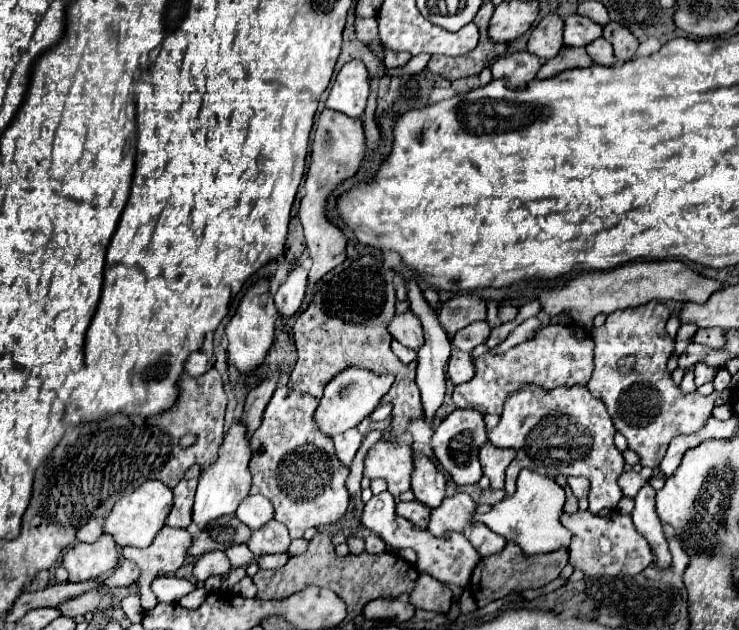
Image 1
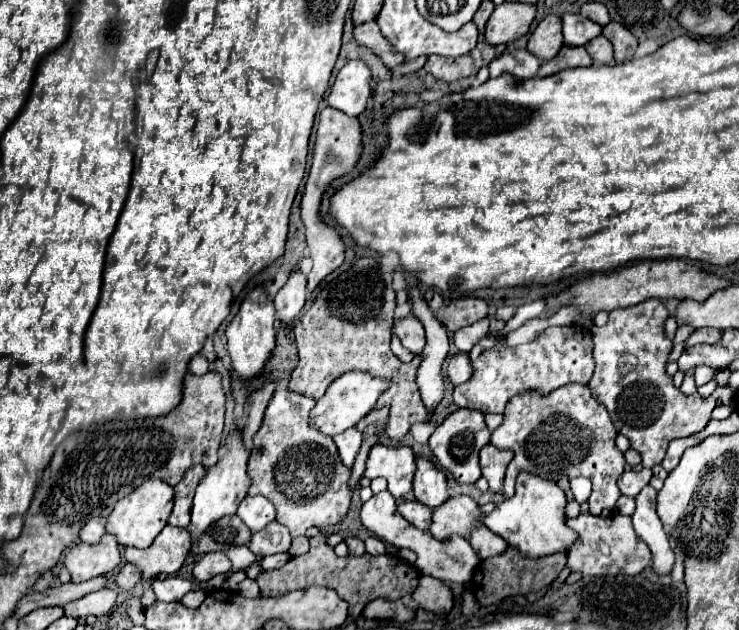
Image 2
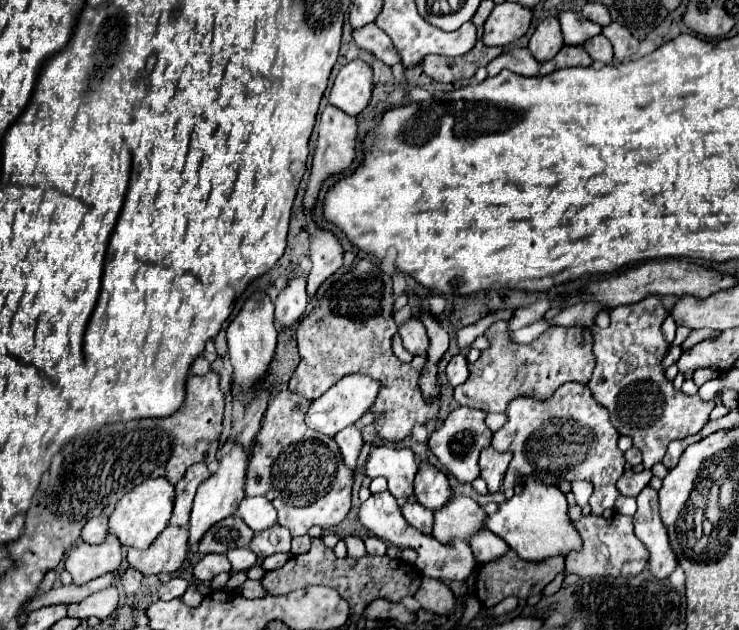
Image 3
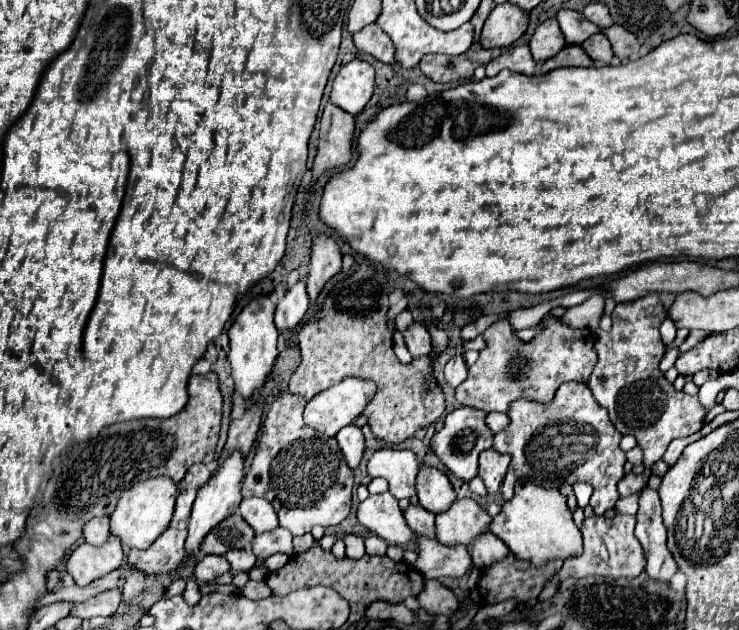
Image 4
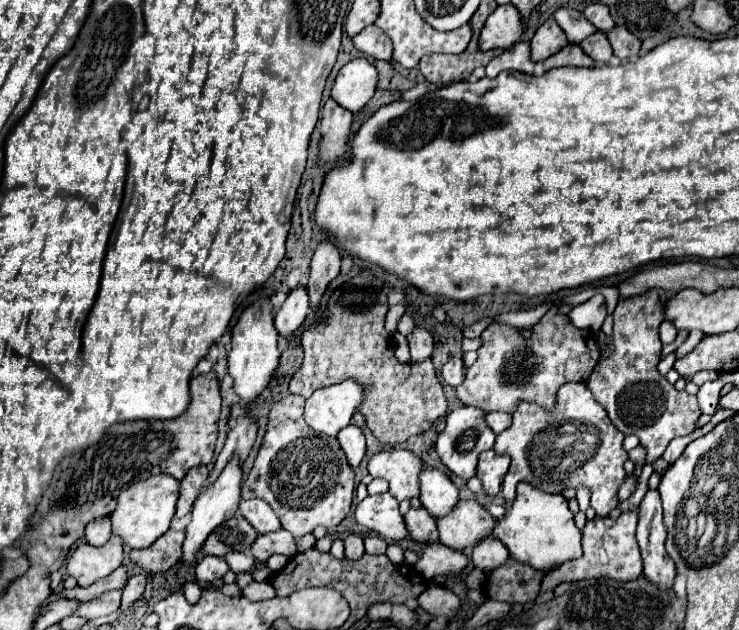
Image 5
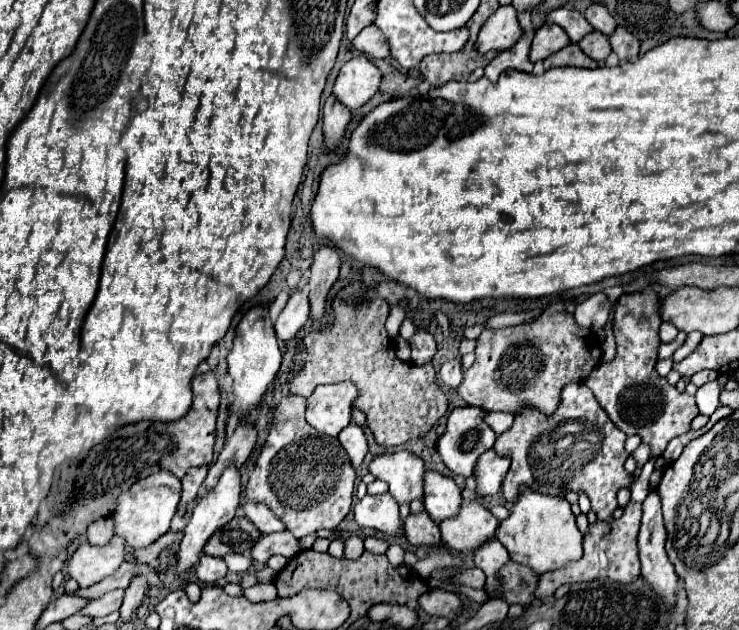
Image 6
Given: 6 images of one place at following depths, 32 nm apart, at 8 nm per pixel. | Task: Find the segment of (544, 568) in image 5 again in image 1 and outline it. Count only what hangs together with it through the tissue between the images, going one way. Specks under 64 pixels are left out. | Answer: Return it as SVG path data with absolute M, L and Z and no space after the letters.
M522 470L516 482L514 496L506 496L502 502L494 504L494 508L486 514L478 514L476 522L486 524L492 532L512 540L522 548L526 556L556 552L556 548L568 548L572 542L572 532L568 532L560 524L560 516L564 514L564 490L546 476L540 476L530 470Z

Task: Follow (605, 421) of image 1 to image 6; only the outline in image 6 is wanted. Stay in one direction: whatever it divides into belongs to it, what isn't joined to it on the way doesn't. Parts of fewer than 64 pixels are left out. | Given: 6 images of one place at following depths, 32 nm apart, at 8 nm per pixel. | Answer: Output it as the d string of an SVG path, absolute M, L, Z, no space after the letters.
M568 384L562 390L560 406L552 416L546 416L536 408L524 408L516 414L514 426L498 436L494 450L512 460L502 484L502 494L508 504L514 504L518 500L518 486L560 498L564 498L566 490L574 490L590 498L598 520L612 520L618 508L616 492L628 488L634 480L624 468L628 458L624 440L626 434L612 424L594 394L584 384Z

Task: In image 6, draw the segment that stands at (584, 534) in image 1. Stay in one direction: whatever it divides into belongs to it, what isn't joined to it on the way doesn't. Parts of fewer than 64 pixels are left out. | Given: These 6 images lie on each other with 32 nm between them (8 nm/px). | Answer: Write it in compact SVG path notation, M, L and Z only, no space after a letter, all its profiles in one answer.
M628 502L624 508L622 518L610 520L610 522L596 522L590 524L590 532L584 536L584 556L578 562L570 562L562 570L546 572L540 576L536 586L534 598L550 598L556 588L564 584L578 584L578 582L590 582L596 578L608 578L612 582L620 584L632 584L632 580L640 578L640 560L638 560L638 548L636 548L636 532L640 532L640 512L642 504Z

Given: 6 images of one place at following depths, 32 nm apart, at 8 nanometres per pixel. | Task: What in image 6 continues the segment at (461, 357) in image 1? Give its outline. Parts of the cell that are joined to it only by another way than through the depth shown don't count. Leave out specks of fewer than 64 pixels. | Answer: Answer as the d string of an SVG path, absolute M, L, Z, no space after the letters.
M460 358L448 360L440 368L440 380L448 388L456 388L462 382L462 372L460 372Z

